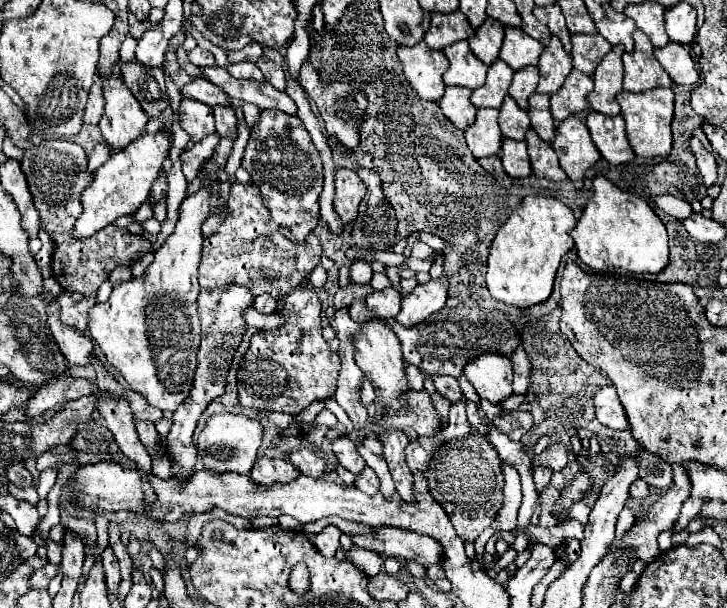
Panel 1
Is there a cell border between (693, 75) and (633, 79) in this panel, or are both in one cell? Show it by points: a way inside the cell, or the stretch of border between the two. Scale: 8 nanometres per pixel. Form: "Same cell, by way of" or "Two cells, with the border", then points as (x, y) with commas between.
Two cells, with the border (654, 48), (654, 54), (657, 58), (657, 61), (663, 66), (663, 69), (665, 69), (665, 71), (669, 74), (669, 77), (673, 80), (674, 86)

